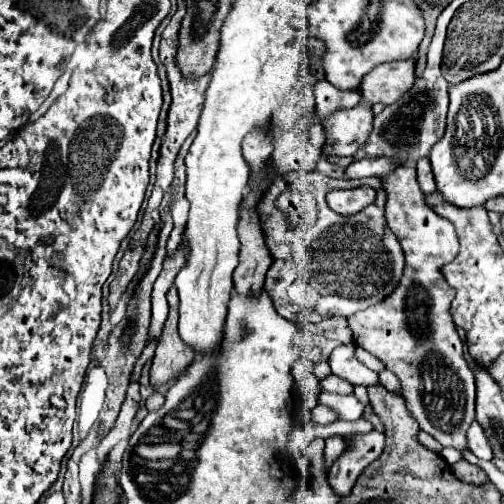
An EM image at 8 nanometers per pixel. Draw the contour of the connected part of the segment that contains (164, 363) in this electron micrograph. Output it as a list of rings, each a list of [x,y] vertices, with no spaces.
[[[175,287],[169,289],[167,301],[169,301],[169,317],[165,321],[165,327],[153,357],[153,365],[151,365],[153,387],[161,387],[167,381],[179,377],[195,359],[195,353],[187,345],[183,345],[177,333],[177,289]]]

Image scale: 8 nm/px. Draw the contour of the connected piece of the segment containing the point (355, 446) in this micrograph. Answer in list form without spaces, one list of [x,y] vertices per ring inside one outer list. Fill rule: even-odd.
[[[377,431],[369,433],[355,433],[351,435],[351,441],[347,443],[345,451],[337,457],[337,461],[329,467],[329,483],[331,487],[341,495],[347,497],[351,493],[351,487],[355,479],[361,475],[361,471],[371,465],[385,447],[385,435]]]

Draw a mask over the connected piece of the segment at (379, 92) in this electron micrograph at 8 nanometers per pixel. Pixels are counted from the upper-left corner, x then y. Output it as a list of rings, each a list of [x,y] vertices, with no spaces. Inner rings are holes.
[[[415,57],[381,63],[361,81],[361,95],[371,103],[395,103],[415,81]]]

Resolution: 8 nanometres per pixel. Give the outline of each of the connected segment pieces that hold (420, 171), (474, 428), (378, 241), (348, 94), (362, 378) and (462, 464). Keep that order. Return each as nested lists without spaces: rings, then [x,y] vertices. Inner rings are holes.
[[[427,157],[417,161],[417,181],[419,181],[419,187],[421,187],[421,191],[425,195],[437,191],[435,179],[433,179],[433,173],[431,173],[431,165],[429,165],[429,159]]]
[[[477,421],[471,423],[471,427],[467,429],[467,447],[471,449],[471,453],[475,453],[479,459],[493,459],[493,453],[491,453],[491,447],[487,443],[487,437],[481,429],[481,425]]]
[[[313,171],[313,179],[315,183],[317,180],[317,189],[314,187],[313,191],[317,192],[315,199],[319,203],[319,217],[317,223],[309,229],[285,231],[283,215],[275,207],[275,199],[279,195],[277,181],[265,193],[263,203],[259,203],[257,213],[263,227],[263,237],[273,259],[267,271],[265,291],[269,293],[277,313],[279,307],[283,309],[283,303],[289,303],[297,307],[297,317],[303,311],[303,307],[307,311],[311,309],[311,321],[321,321],[333,315],[351,317],[353,313],[383,301],[395,291],[403,275],[405,257],[397,237],[385,223],[385,209],[383,209],[385,191],[379,179],[367,177],[367,179],[343,181],[343,179],[323,177],[317,171]],[[361,185],[369,185],[377,191],[377,199],[361,213],[343,217],[327,207],[325,195],[329,193],[329,189],[345,189],[345,187],[361,187]]]
[[[325,79],[315,83],[315,101],[317,101],[315,113],[321,125],[323,119],[327,119],[327,115],[333,115],[335,111],[339,111],[339,107],[355,107],[359,99],[361,99],[359,91],[339,91]]]
[[[347,343],[347,345],[339,345],[337,349],[333,349],[331,357],[329,357],[329,365],[331,371],[335,375],[339,375],[341,379],[347,379],[351,385],[375,385],[379,383],[379,375],[375,371],[371,371],[369,367],[365,367],[363,363],[359,363],[353,355],[355,343]]]
[[[461,459],[461,461],[457,461],[455,465],[453,465],[453,473],[461,479],[461,481],[465,481],[465,483],[485,483],[487,481],[487,475],[485,475],[485,471],[479,467],[479,465],[471,465],[469,461],[465,461],[465,459]]]

